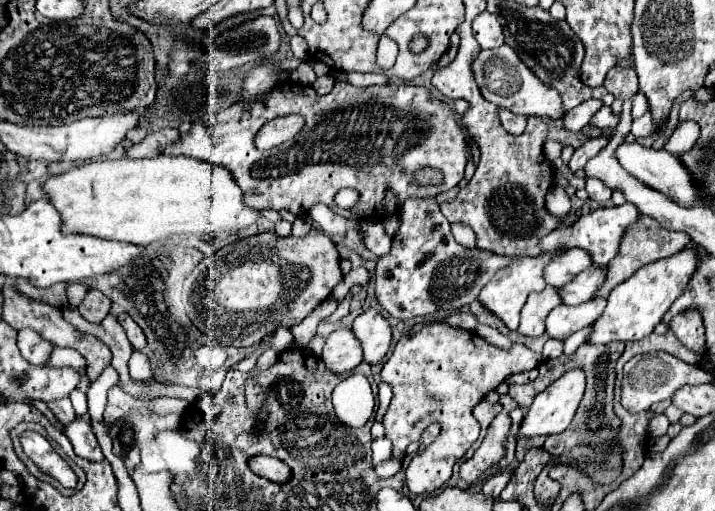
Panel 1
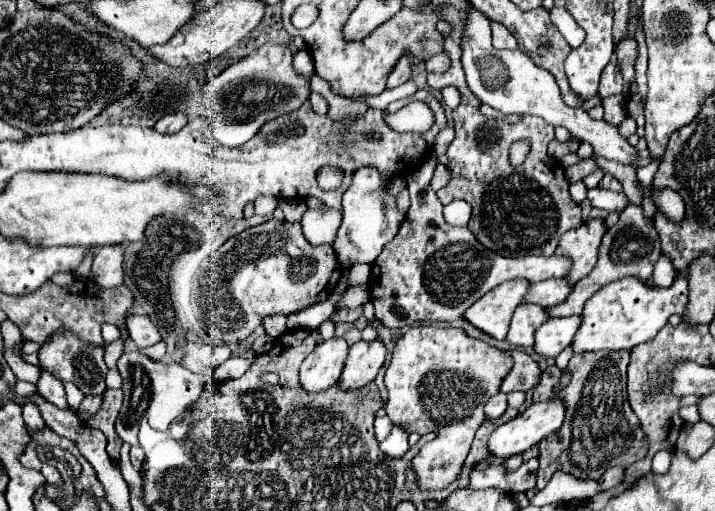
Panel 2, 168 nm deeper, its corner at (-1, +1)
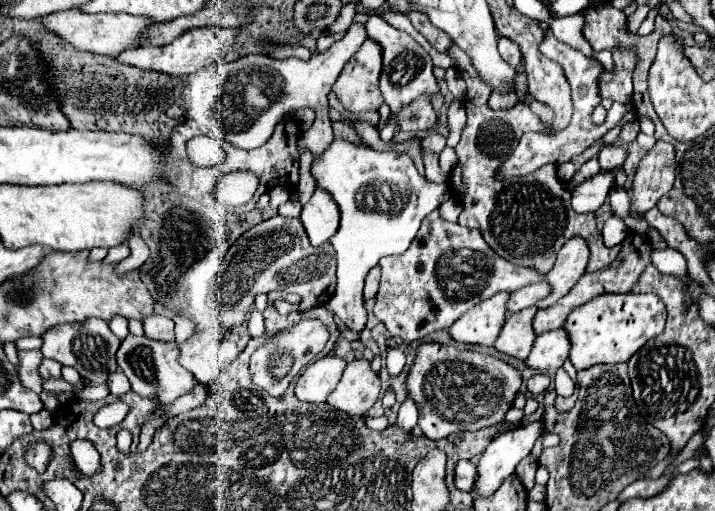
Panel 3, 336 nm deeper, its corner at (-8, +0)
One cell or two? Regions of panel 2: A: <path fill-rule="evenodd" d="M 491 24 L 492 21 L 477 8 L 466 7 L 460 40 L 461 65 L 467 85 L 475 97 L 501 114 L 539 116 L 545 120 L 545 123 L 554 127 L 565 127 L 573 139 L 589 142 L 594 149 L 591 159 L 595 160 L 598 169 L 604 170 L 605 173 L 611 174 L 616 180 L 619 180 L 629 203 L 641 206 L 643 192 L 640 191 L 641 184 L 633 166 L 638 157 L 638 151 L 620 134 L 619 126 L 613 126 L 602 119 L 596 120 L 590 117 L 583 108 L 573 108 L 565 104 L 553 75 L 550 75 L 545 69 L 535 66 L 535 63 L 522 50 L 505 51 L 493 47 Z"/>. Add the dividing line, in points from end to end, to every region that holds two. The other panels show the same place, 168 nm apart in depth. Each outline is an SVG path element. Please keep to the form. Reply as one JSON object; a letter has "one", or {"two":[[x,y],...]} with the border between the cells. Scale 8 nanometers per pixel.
{"A":{"two":[[593,153],[606,159],[632,165]]}}

